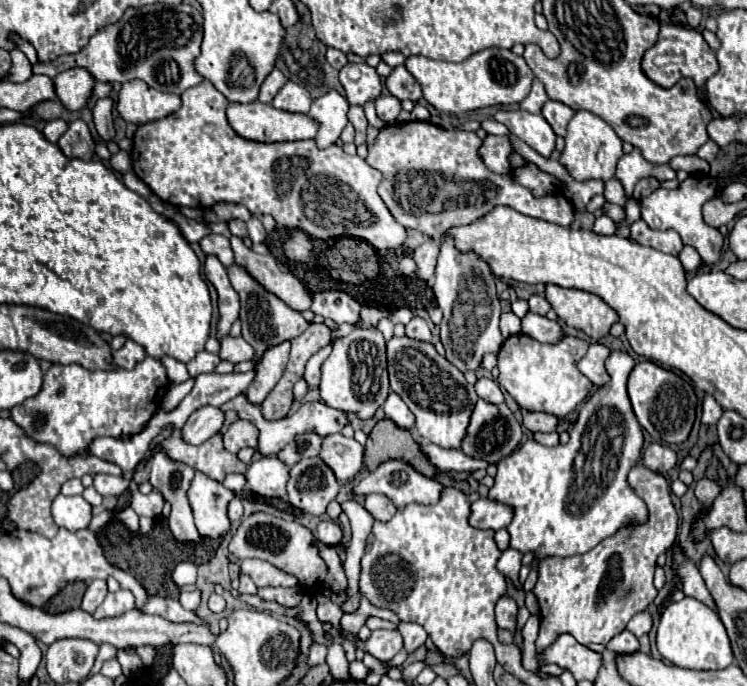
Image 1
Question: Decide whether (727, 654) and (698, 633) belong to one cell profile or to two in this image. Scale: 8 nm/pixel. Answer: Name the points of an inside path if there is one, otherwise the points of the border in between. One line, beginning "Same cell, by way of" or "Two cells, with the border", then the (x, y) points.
Same cell, by way of (719, 652)

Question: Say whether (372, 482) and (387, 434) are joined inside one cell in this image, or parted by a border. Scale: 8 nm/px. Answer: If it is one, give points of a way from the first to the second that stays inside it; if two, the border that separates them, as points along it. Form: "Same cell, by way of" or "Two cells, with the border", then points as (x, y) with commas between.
Two cells, with the border (365, 472), (374, 471), (381, 463), (394, 459), (412, 465), (425, 477), (435, 478)

